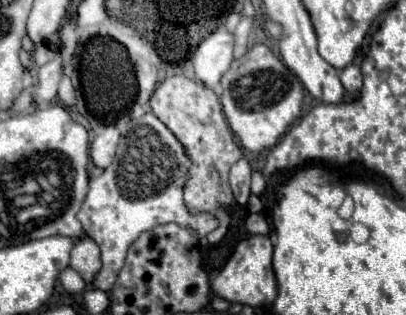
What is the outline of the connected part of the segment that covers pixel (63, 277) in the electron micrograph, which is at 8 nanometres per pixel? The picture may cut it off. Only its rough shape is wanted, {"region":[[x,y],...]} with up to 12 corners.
{"region":[[75,269],[61,271],[59,281],[67,293],[81,293],[87,287]]}

